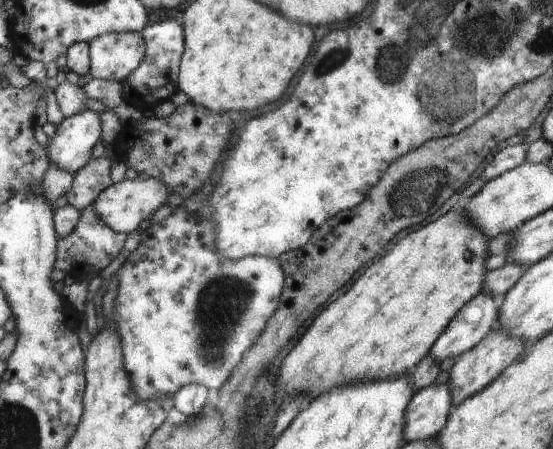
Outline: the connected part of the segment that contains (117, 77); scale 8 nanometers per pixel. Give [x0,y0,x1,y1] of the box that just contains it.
[89,33,146,84]

